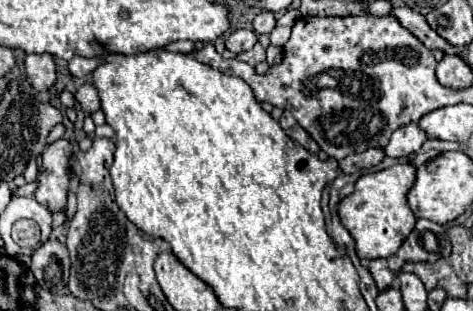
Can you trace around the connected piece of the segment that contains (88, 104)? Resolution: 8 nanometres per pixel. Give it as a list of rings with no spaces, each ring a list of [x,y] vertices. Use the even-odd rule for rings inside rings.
[[[81,85],[75,93],[75,99],[79,101],[81,109],[85,113],[93,113],[99,109],[99,99],[97,99],[97,91],[93,85]]]

